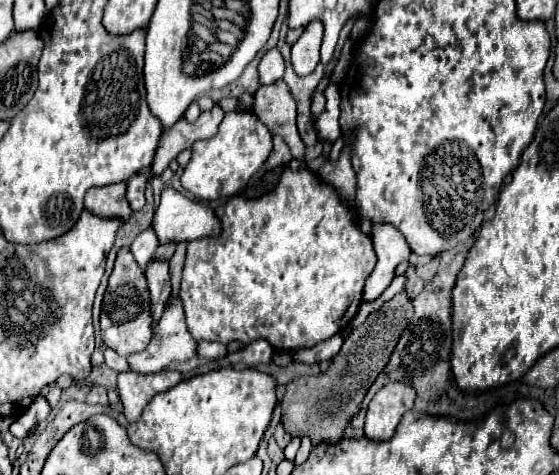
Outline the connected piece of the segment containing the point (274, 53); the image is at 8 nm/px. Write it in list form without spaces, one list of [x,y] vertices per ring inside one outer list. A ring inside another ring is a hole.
[[[271,48],[263,54],[257,72],[259,72],[259,84],[267,86],[277,82],[279,78],[283,78],[283,70],[285,70],[285,60],[281,56],[281,52],[277,48]]]

